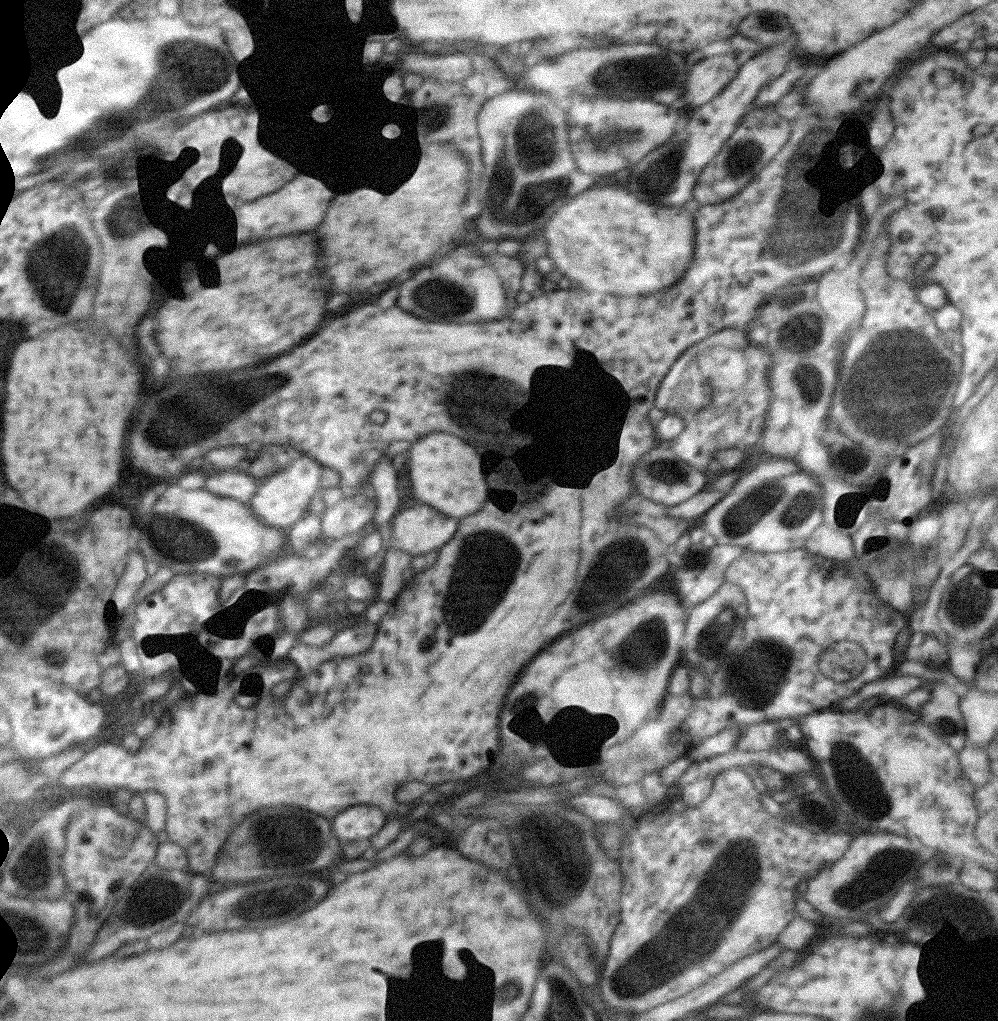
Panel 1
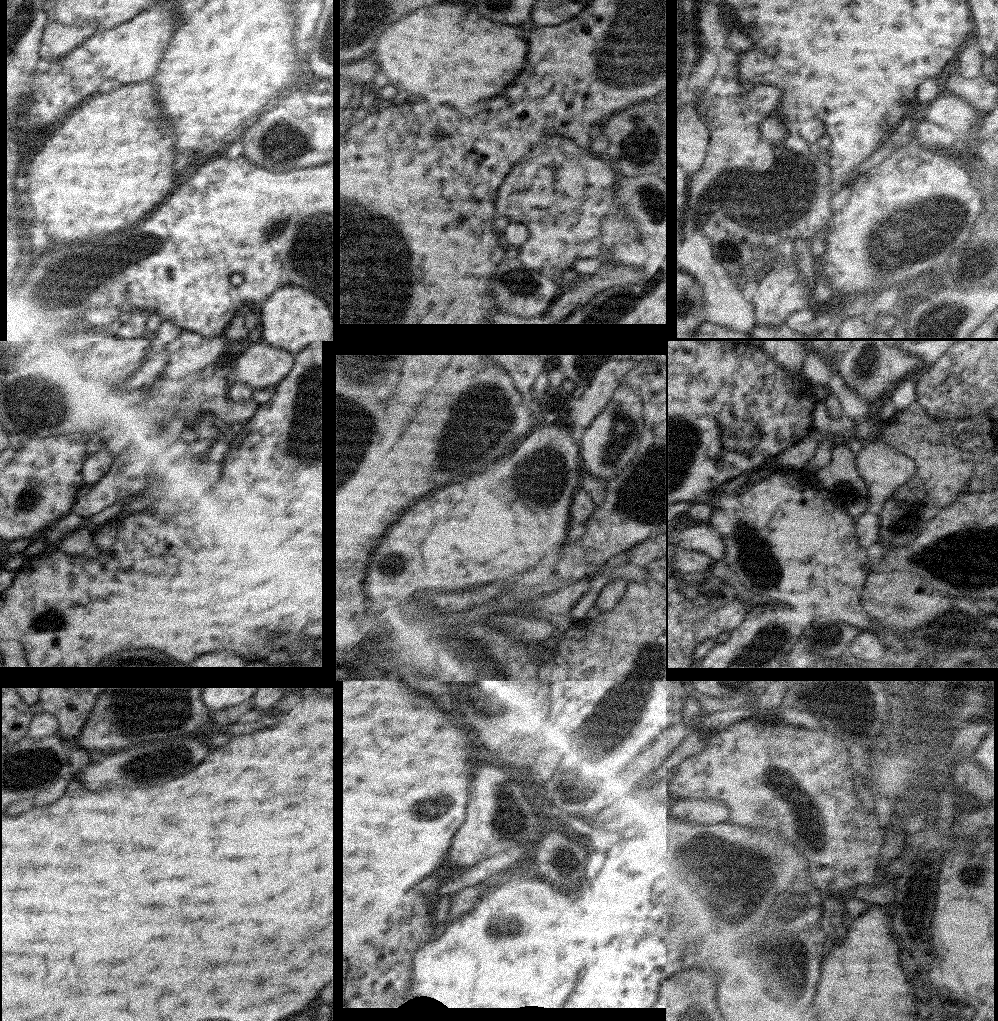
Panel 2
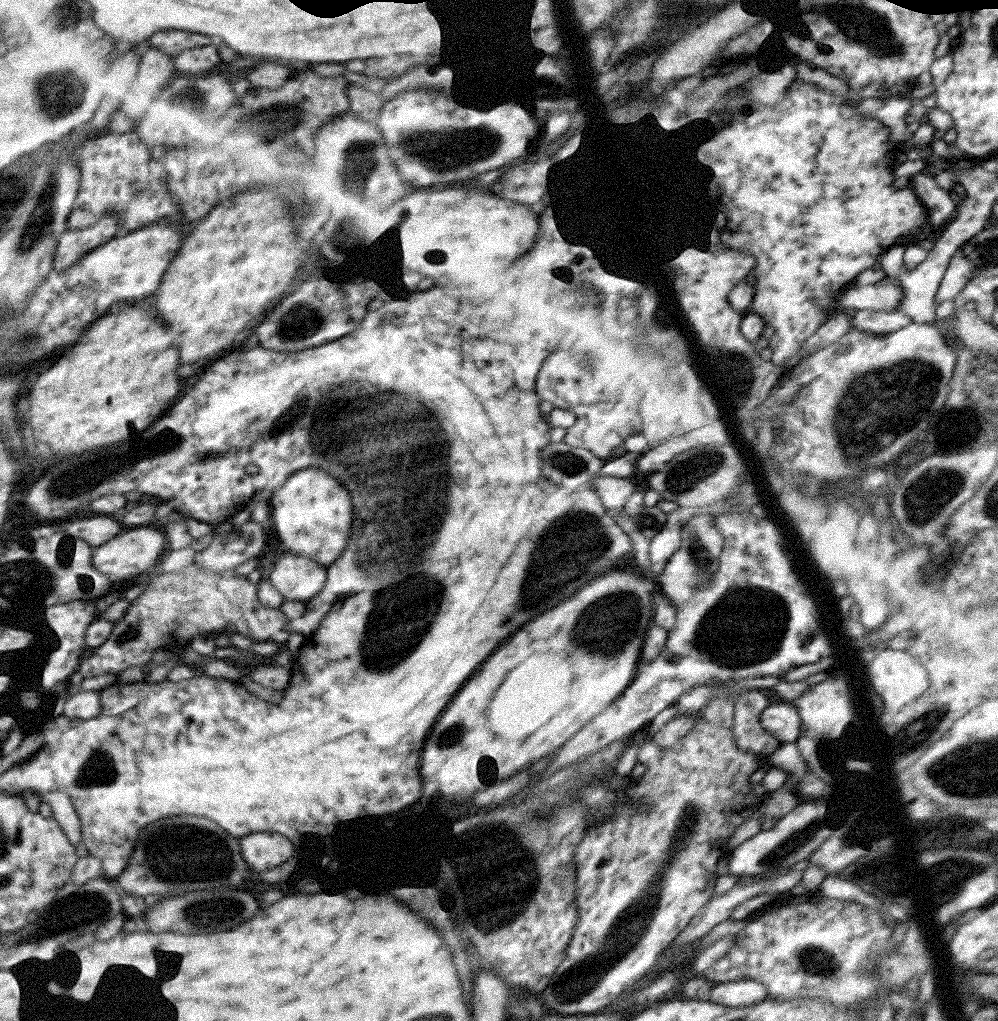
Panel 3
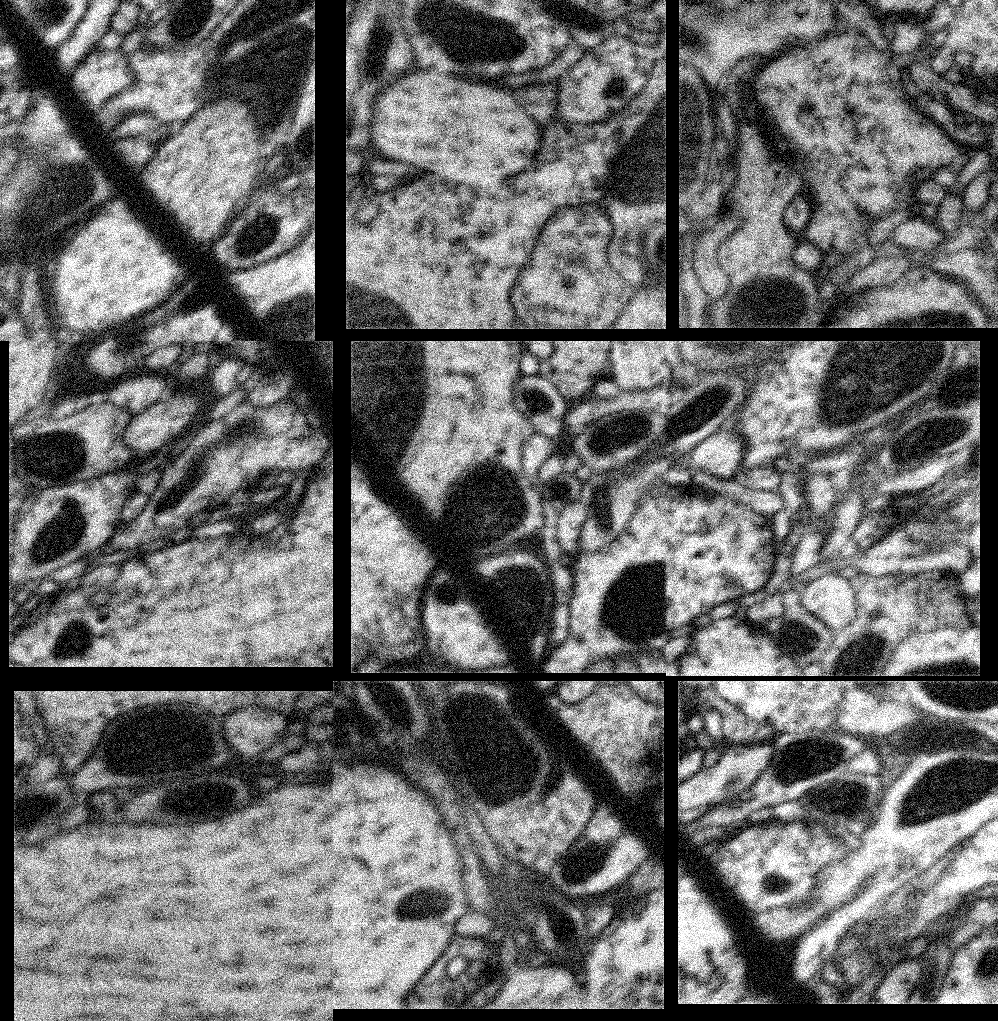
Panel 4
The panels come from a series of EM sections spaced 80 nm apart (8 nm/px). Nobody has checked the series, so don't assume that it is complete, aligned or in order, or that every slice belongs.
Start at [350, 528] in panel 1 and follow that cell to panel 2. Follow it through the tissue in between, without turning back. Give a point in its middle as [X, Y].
[200, 350]

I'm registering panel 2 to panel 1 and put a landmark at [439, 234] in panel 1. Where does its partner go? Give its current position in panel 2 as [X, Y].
[280, 72]

